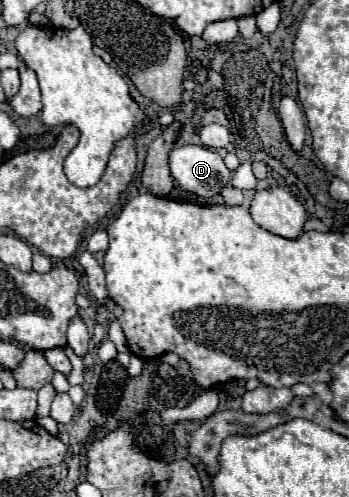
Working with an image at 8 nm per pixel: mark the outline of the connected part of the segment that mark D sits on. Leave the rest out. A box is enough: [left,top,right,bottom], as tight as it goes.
[170,145,232,197]

